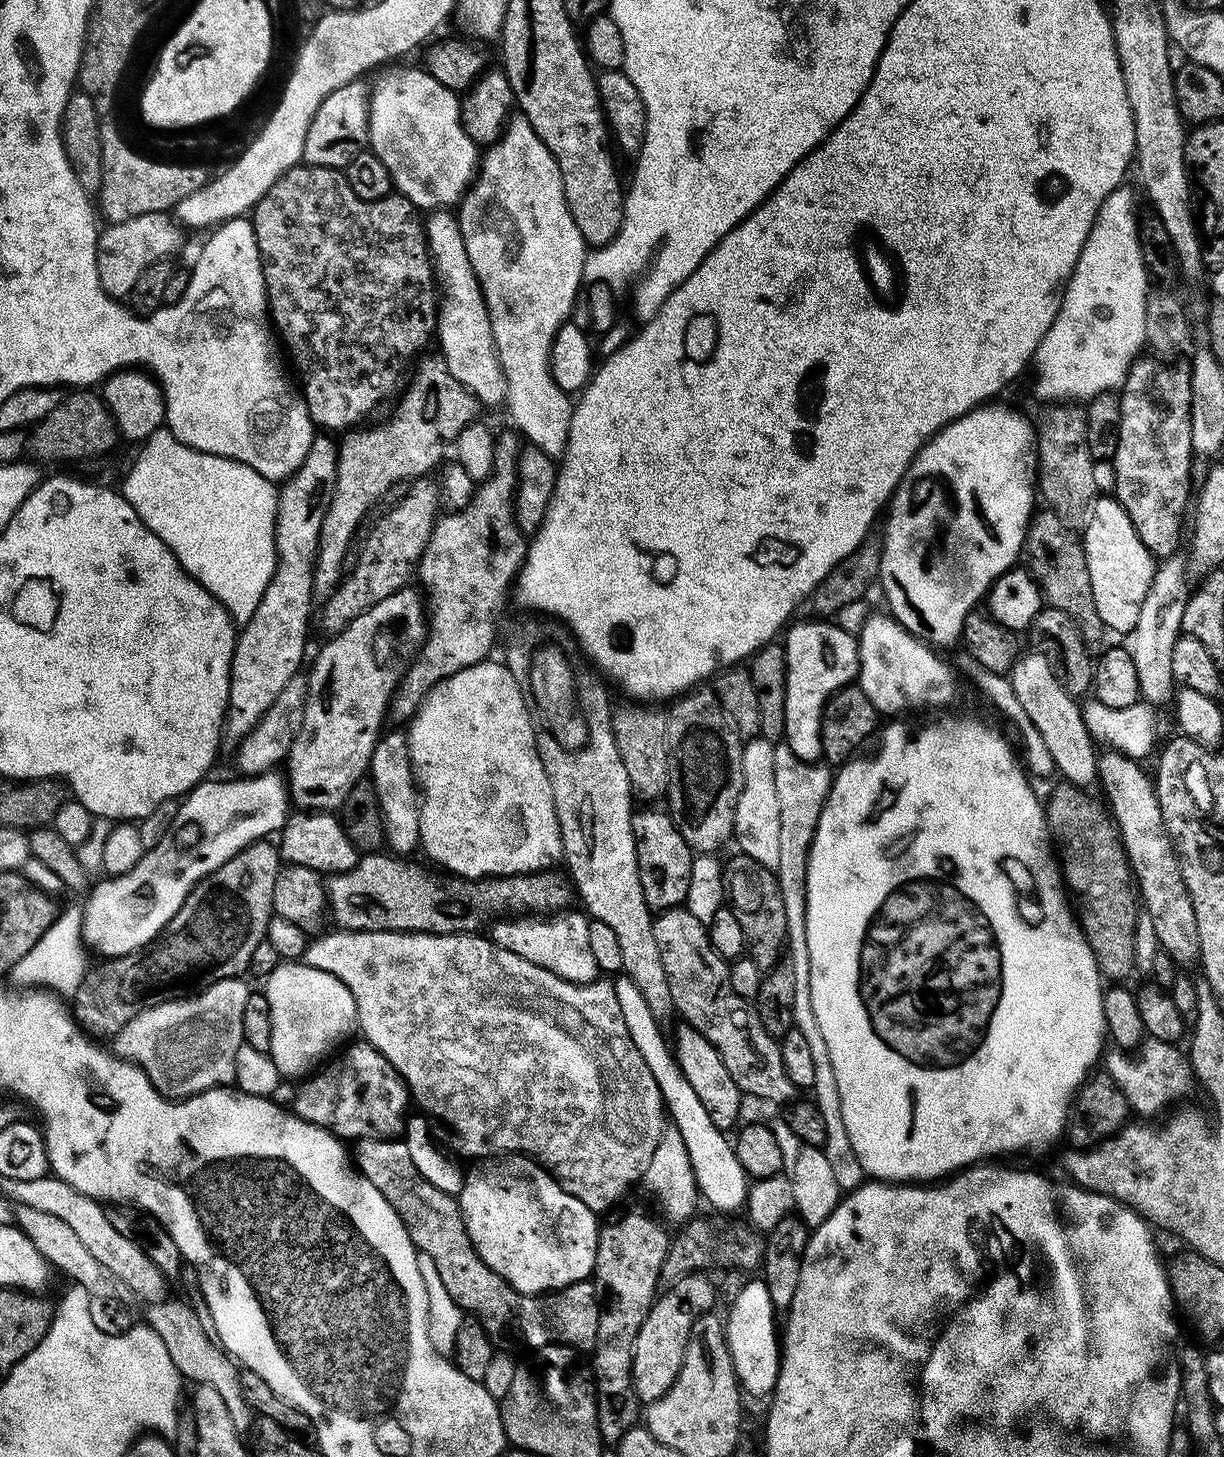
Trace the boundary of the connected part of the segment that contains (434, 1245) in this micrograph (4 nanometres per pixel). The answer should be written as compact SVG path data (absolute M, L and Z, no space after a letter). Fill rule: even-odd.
M357 1140L354 1168L394 1206L410 1234L417 1252L430 1254L438 1275L446 1285L450 1298L458 1302L465 1313L478 1317L493 1345L504 1348L545 1348L548 1344L567 1344L577 1350L595 1349L598 1338L598 1318L602 1311L602 1292L595 1283L571 1284L554 1292L525 1296L515 1292L486 1262L482 1262L470 1242L464 1225L460 1201L455 1196L430 1186L414 1166L407 1143L395 1140Z

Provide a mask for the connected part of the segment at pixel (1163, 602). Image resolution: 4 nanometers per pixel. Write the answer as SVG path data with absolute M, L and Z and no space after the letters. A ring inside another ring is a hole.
M1183 555L1163 557L1159 561L1150 590L1138 610L1138 622L1132 627L1130 633L1132 641L1127 641L1126 647L1134 658L1134 670L1138 670L1140 695L1145 701L1164 700L1167 696L1169 699L1173 695L1174 646L1182 635L1180 630L1182 614L1186 610L1186 602L1190 595L1188 580L1190 581L1190 576L1186 571L1186 560Z

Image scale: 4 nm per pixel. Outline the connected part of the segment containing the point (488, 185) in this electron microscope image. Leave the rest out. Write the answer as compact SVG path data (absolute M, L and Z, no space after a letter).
M523 114L509 116L508 123L504 125L502 135L495 142L487 145L485 152L488 153L485 156L483 153L479 157L478 171L468 191L464 193L458 205L458 219L460 229L462 230L462 242L466 242L466 254L470 258L470 266L474 266L474 274L478 278L481 290L484 291L484 301L492 319L490 330L492 331L493 344L496 347L500 365L504 371L504 381L507 386L504 406L505 409L508 408L508 412L512 418L513 424L511 425L533 447L540 448L547 456L560 458L563 457L565 447L568 444L570 422L573 421L575 405L569 393L561 390L552 373L552 344L556 340L556 333L560 331L560 327L563 324L569 323L575 298L582 292L582 285L585 283L584 261L586 259L586 245L582 234L578 230L578 226L574 226L574 218L568 209L566 194L562 186L562 174L558 170L558 162L554 158L554 154L550 154L550 150L542 142L542 138L538 138L538 134L534 134L534 126L530 126L530 122Z

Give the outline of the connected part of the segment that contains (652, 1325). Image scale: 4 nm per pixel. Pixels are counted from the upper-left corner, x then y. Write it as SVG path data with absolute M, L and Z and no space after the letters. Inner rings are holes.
M684 1276L680 1280L680 1288L672 1288L669 1292L661 1291L653 1304L646 1322L642 1322L642 1330L638 1330L636 1339L636 1353L632 1363L632 1391L637 1401L641 1400L644 1406L653 1404L678 1378L678 1370L682 1370L684 1361L684 1347L688 1344L690 1330L701 1323L704 1312L708 1312L716 1304L716 1288L704 1276Z

